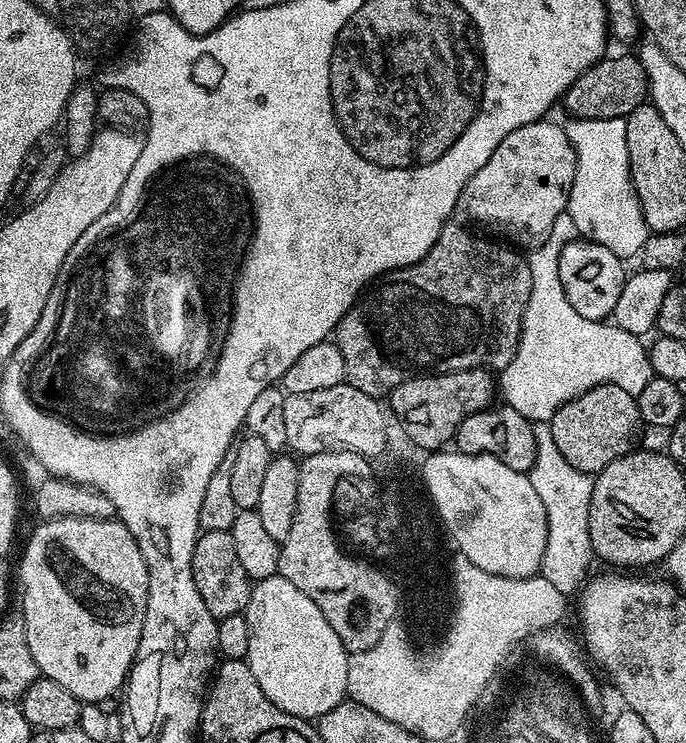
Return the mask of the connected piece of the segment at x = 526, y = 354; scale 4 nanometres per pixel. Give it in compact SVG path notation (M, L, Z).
M565 210L554 218L550 238L526 256L530 266L530 298L522 318L516 356L499 373L498 392L504 395L507 407L533 422L551 421L563 404L599 384L622 386L626 394L637 396L653 378L649 349L641 337L622 330L615 322L582 318L570 306L570 298L562 290L558 262L562 250L577 236L574 218Z

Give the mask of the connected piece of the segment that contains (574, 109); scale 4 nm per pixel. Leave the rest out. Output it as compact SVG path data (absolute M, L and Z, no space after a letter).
M639 55L610 56L590 66L566 89L562 97L562 105L564 104L565 110L569 112L567 114L569 117L577 120L619 116L627 118L639 104L649 99L648 75Z

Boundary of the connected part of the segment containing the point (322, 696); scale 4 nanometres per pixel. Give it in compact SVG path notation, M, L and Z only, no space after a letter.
M274 575L255 581L246 609L250 626L250 650L246 657L262 694L286 714L312 722L325 716L347 697L348 658L342 638L326 622L326 614L314 606L294 582Z

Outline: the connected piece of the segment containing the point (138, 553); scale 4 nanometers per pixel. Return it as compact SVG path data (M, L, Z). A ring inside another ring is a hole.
M58 518L44 520L32 532L28 545L24 548L24 557L20 560L20 584L24 587L24 617L22 623L26 634L26 646L30 646L30 654L34 654L34 662L38 666L40 676L46 680L58 682L58 686L66 686L74 698L81 702L108 702L112 695L125 687L128 672L136 660L138 642L142 638L142 626L146 618L146 598L148 597L148 563L142 558L142 550L138 550L138 542L134 542L134 534L118 518L110 520L91 520L90 518Z

